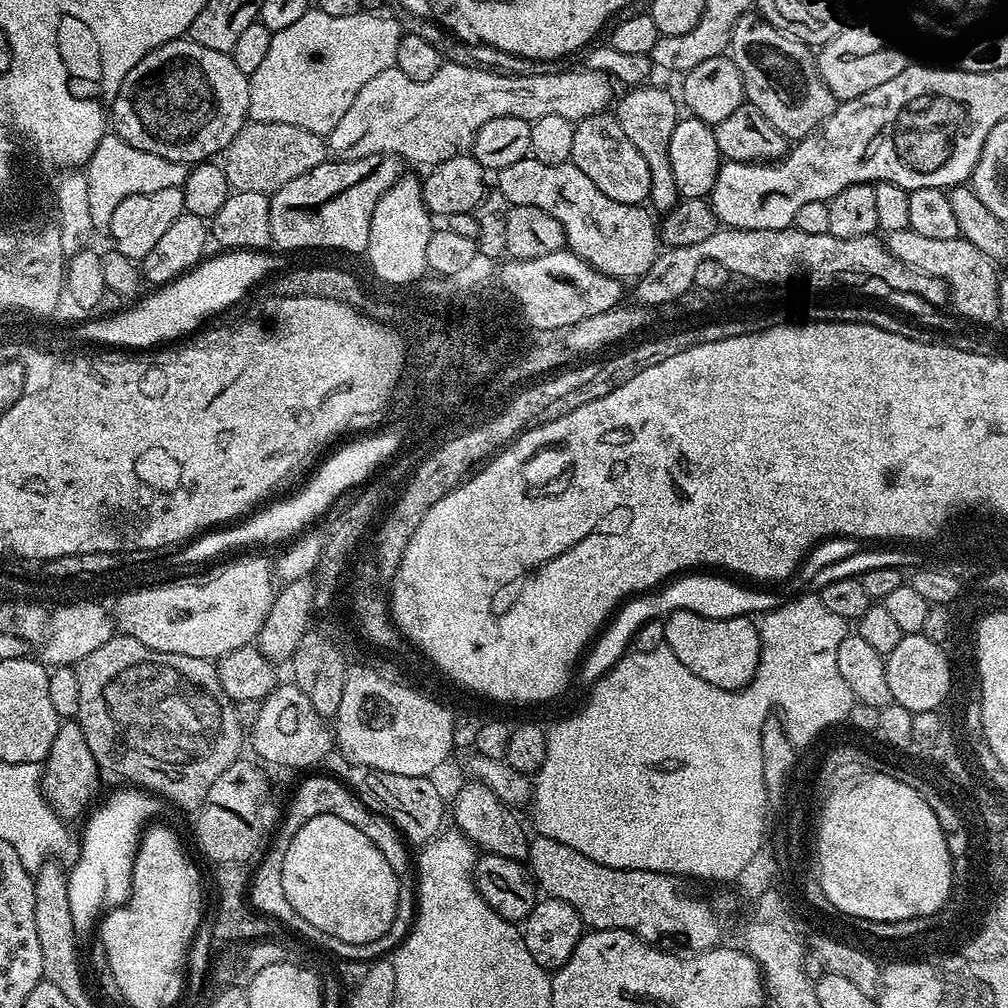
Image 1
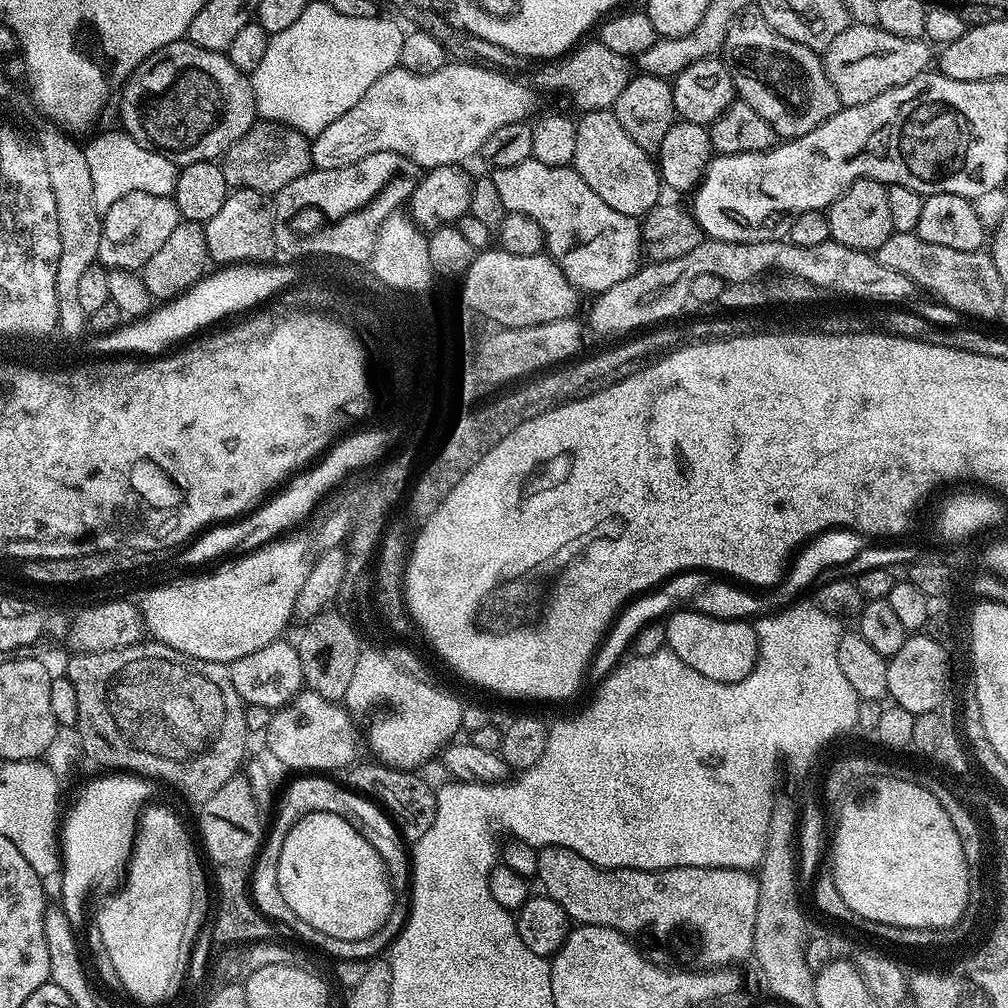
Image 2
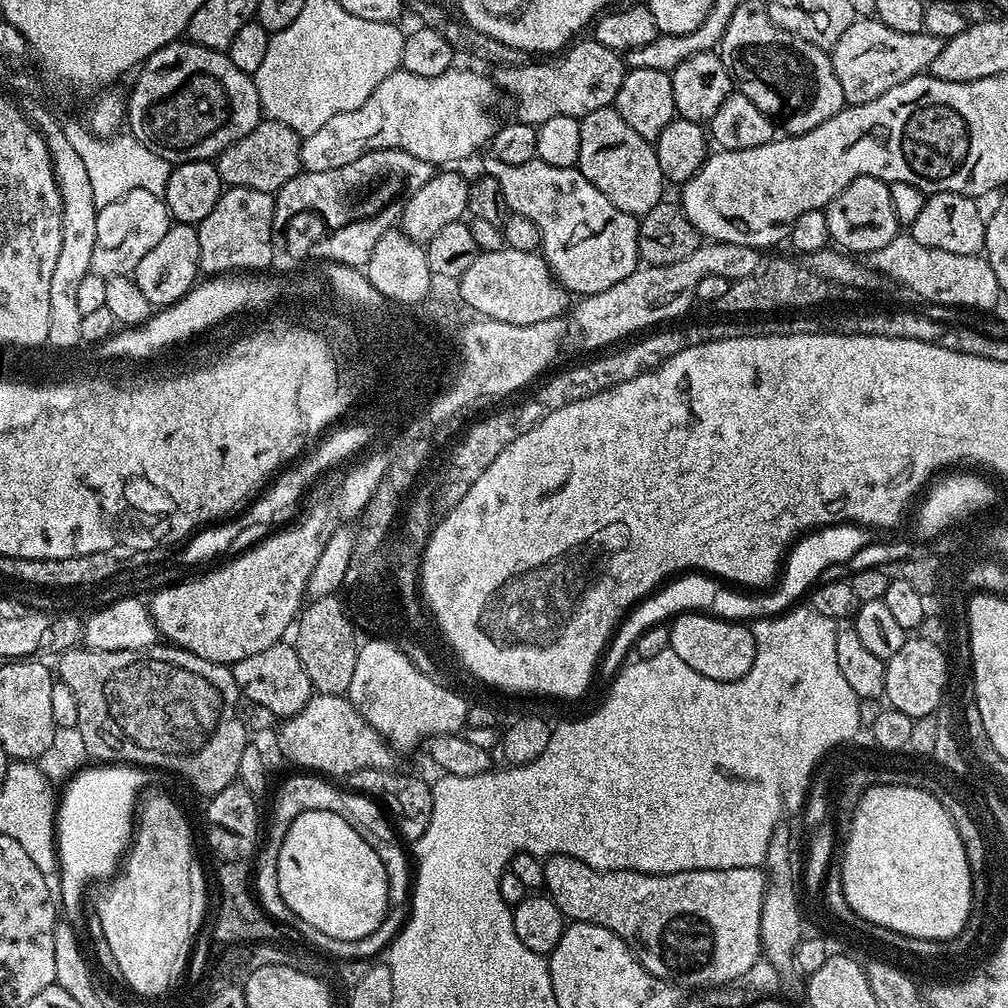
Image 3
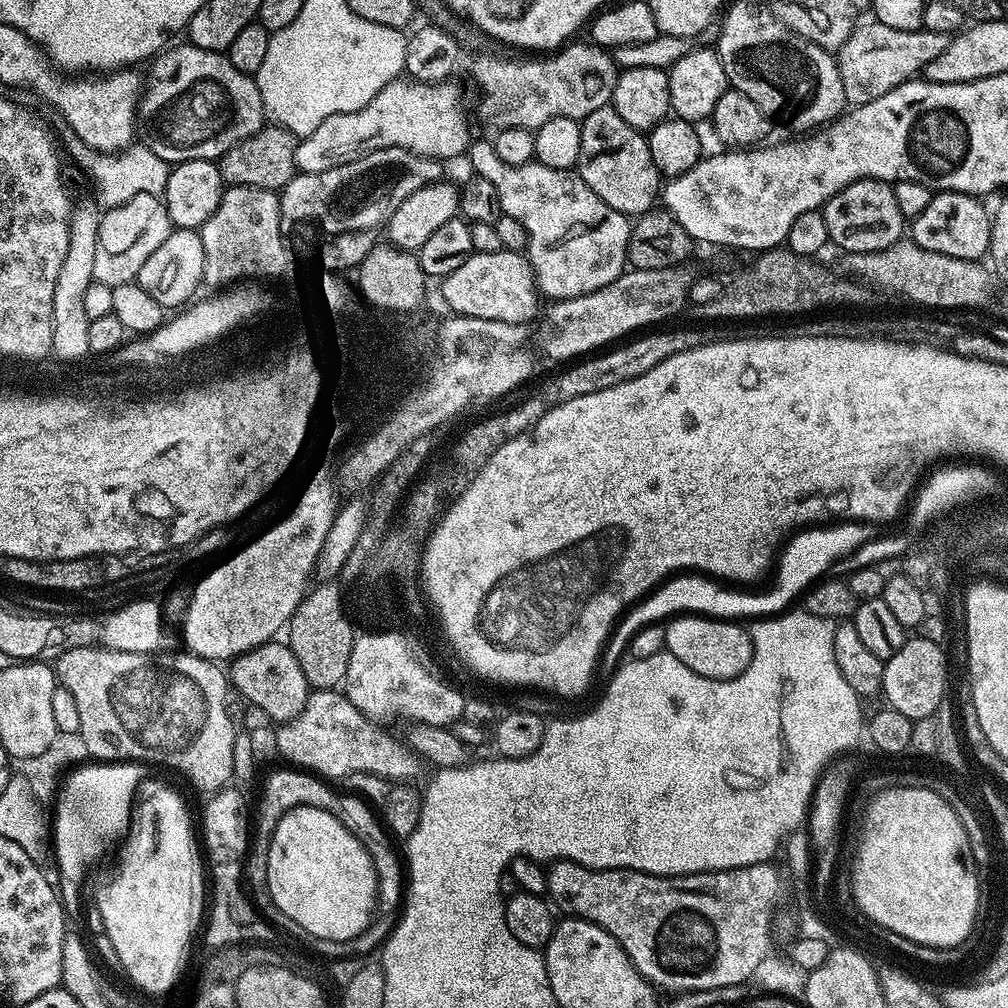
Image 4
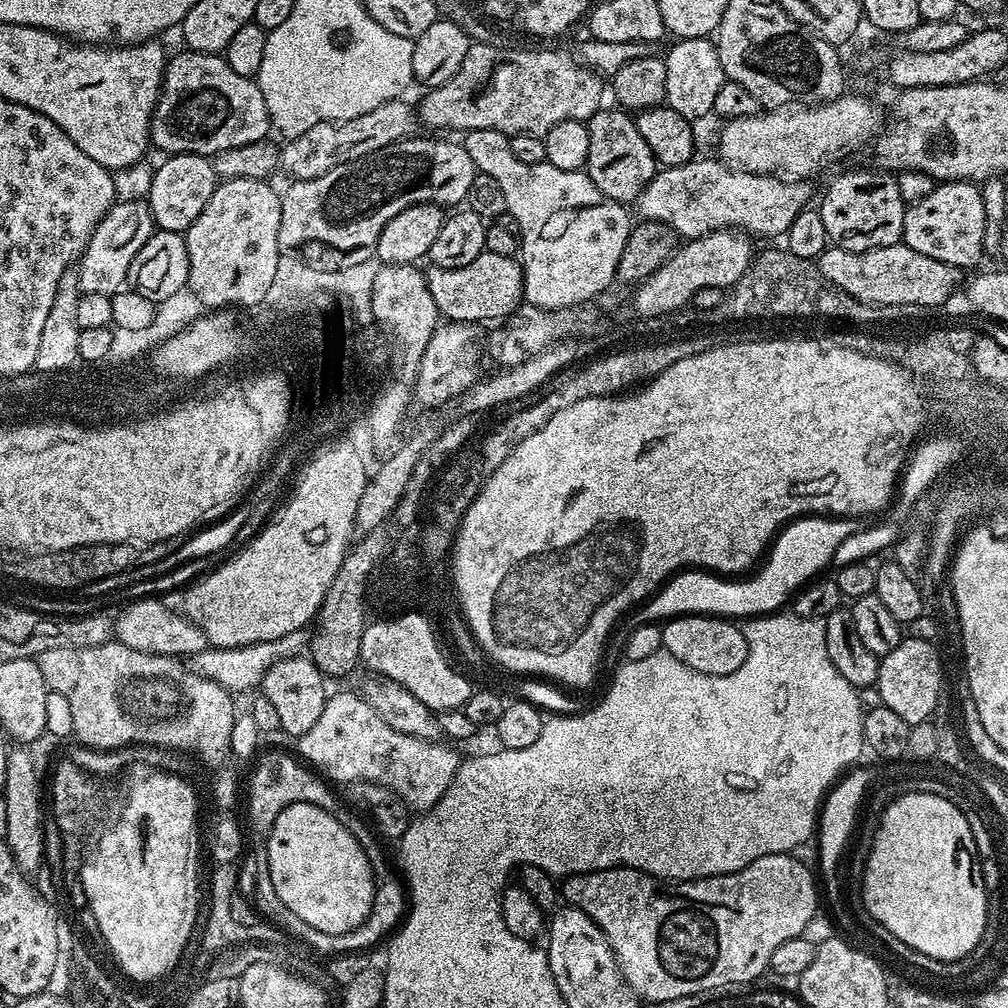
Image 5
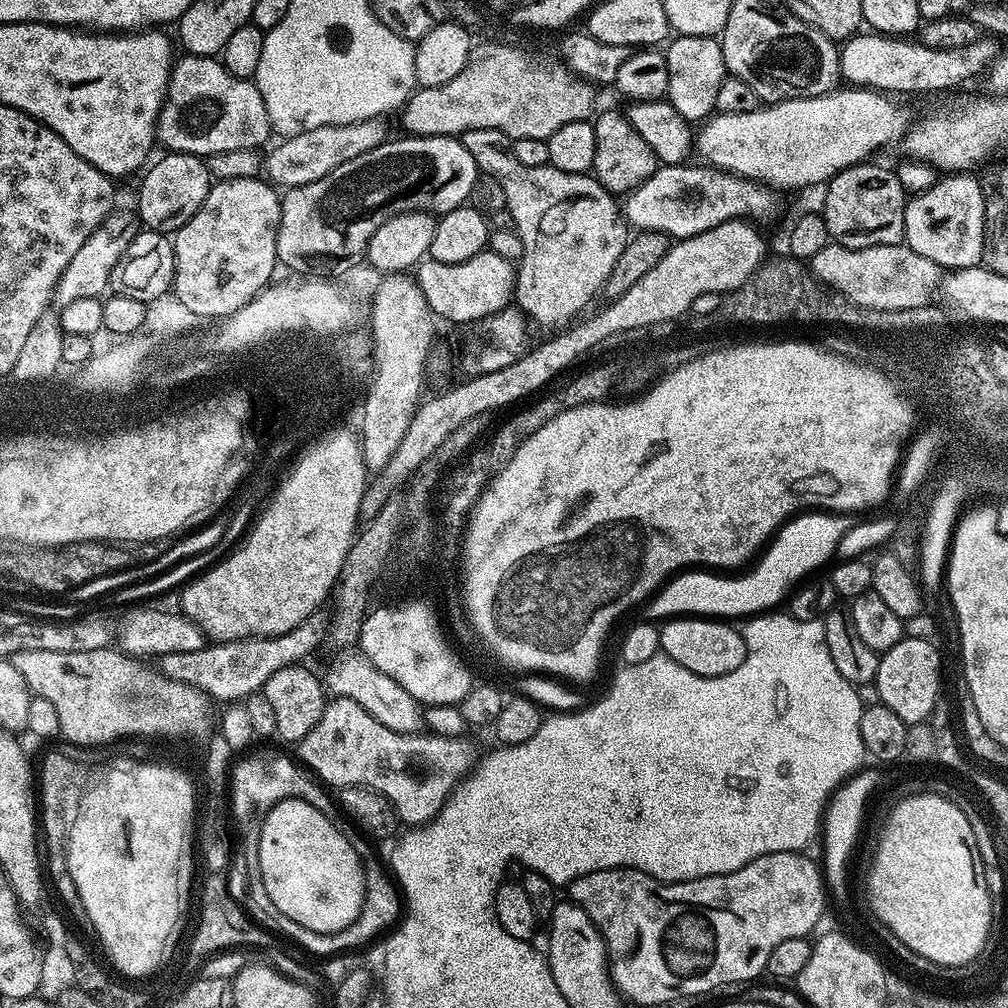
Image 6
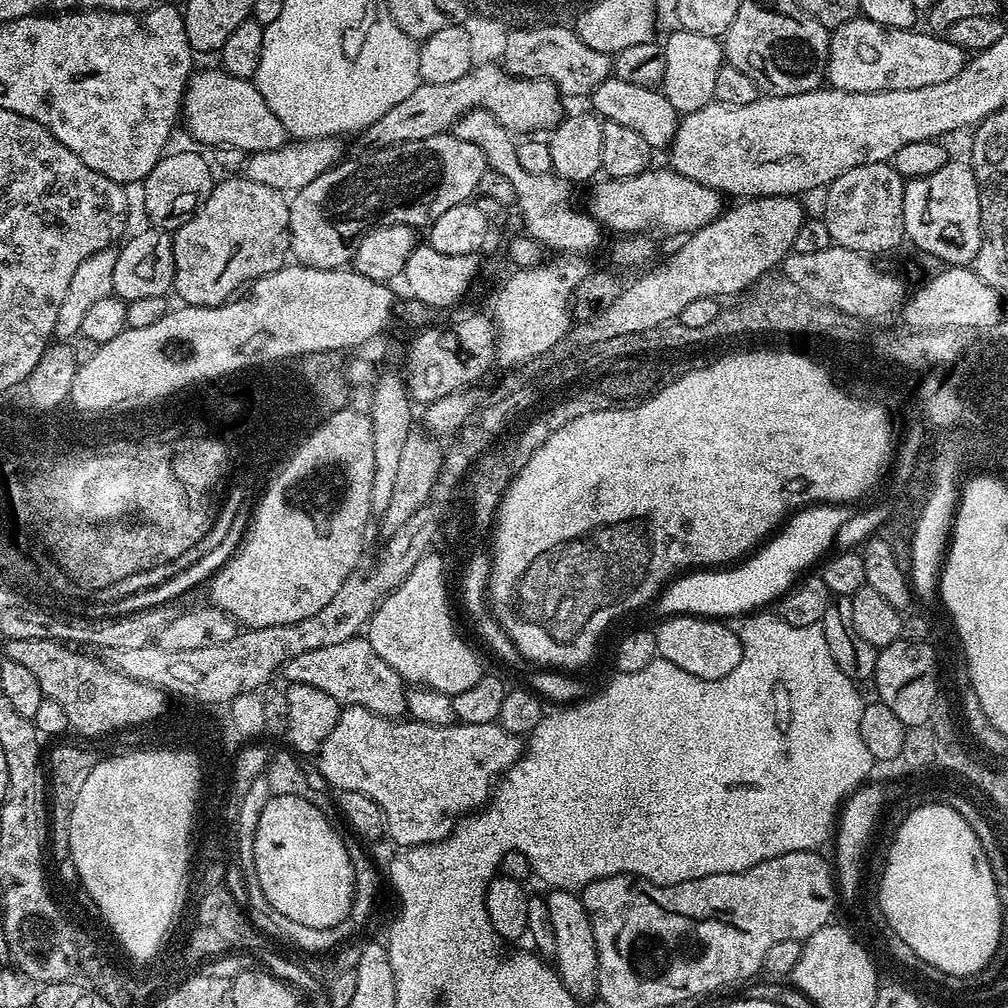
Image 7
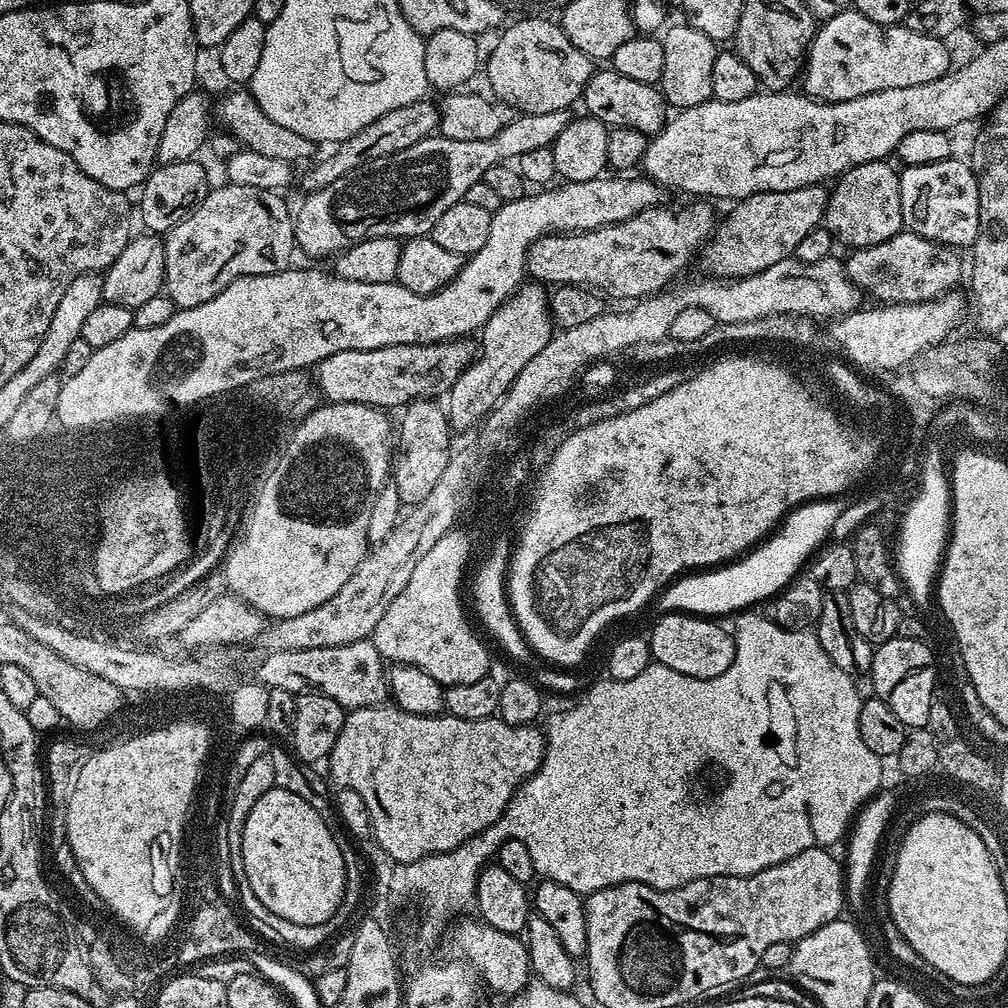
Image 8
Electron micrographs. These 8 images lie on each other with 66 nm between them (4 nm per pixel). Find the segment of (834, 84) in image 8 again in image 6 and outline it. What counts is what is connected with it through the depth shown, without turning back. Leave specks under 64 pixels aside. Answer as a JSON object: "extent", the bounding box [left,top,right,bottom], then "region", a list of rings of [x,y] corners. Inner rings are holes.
{"extent":[839,30,998,94],"region":[[[871,30],[849,36],[839,45],[840,75],[849,85],[885,94],[896,92],[944,92],[964,84],[991,65],[998,55],[997,41],[982,38],[954,50],[936,50],[912,38],[881,36]]]}

